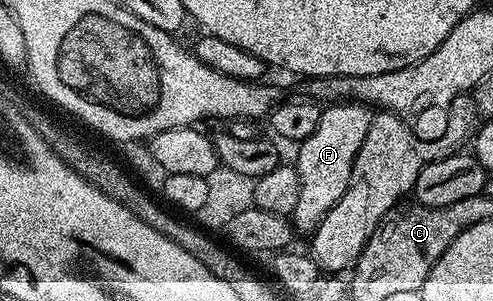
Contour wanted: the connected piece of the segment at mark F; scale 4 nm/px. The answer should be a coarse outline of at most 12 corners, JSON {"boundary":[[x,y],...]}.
{"boundary":[[325,106],[295,148],[290,222],[311,233],[342,201],[373,108]]}

